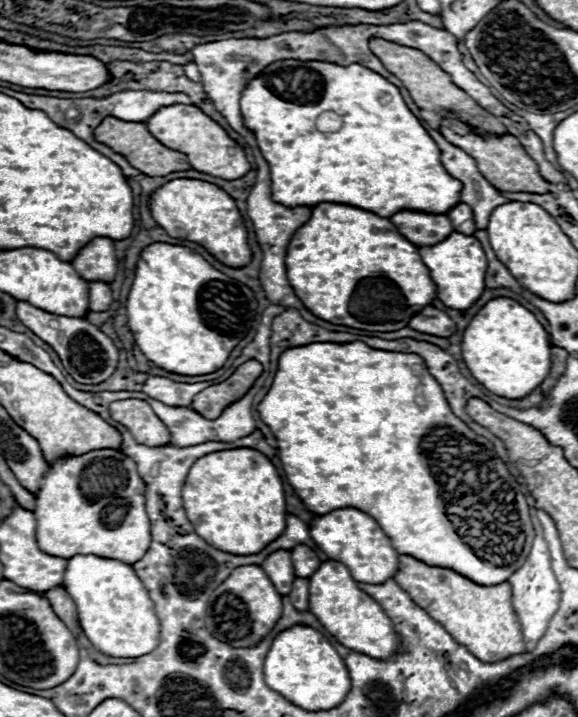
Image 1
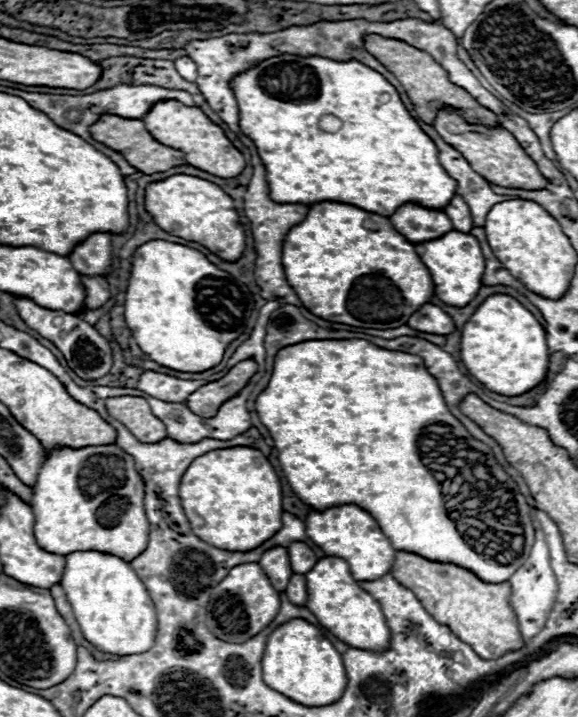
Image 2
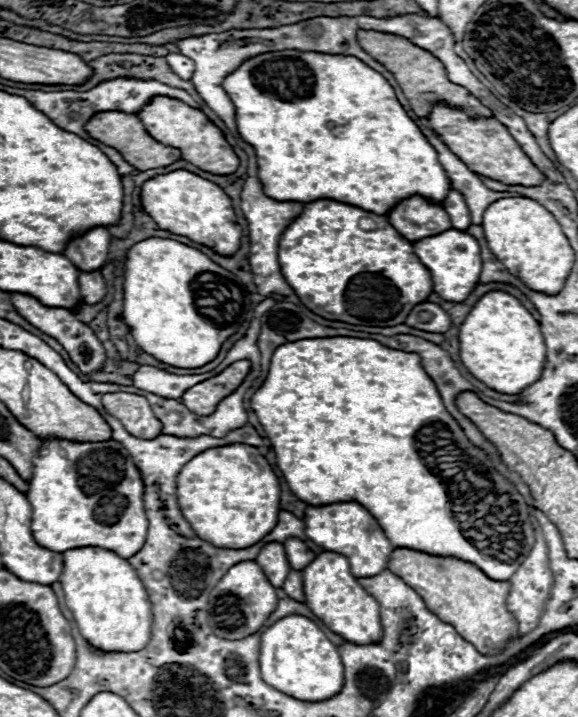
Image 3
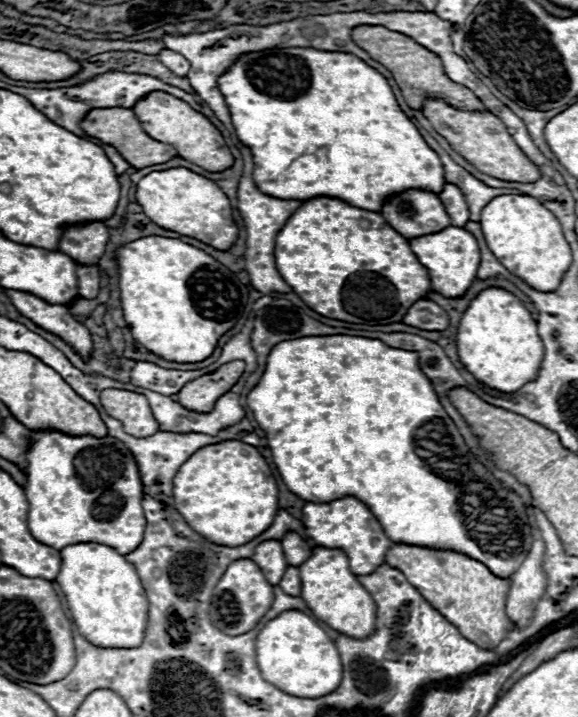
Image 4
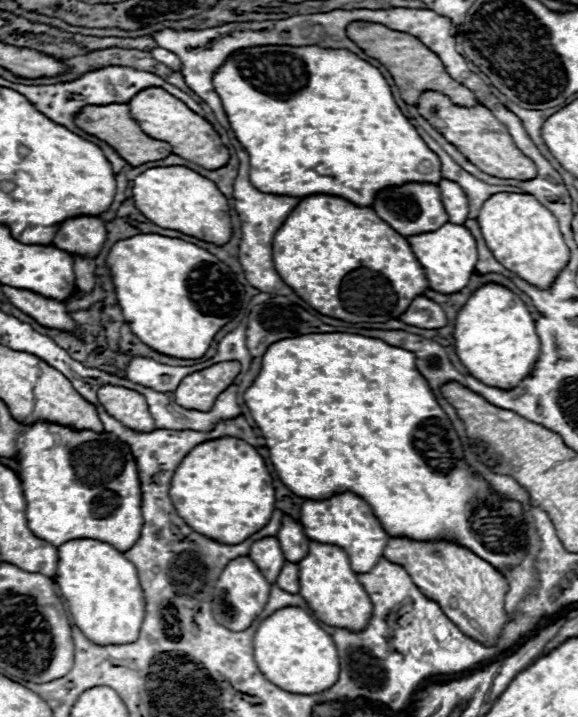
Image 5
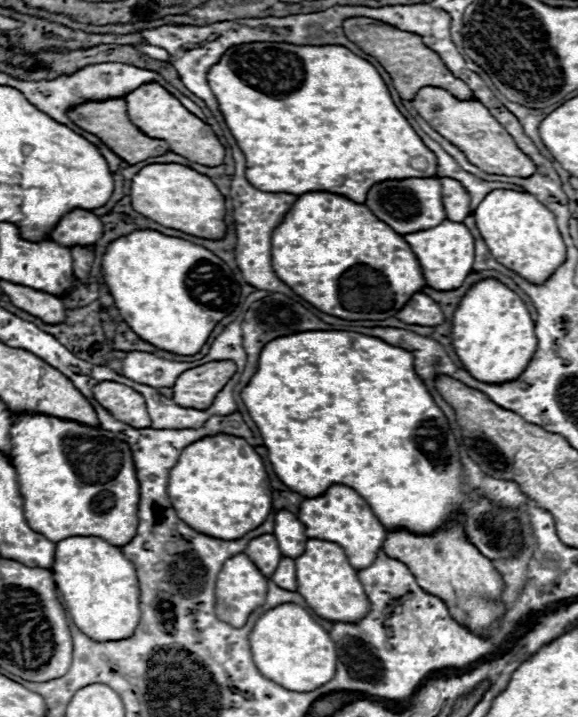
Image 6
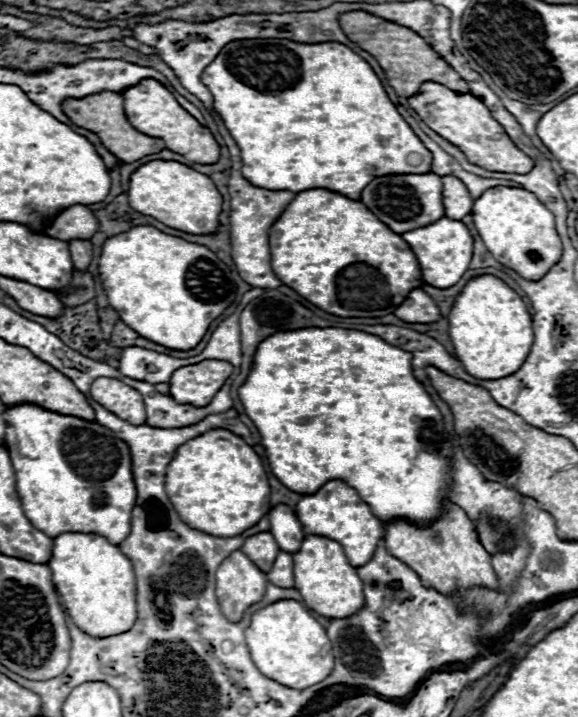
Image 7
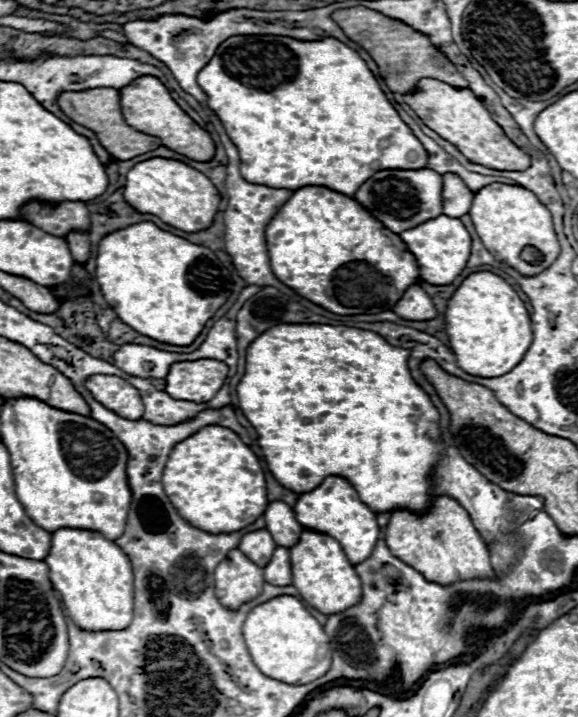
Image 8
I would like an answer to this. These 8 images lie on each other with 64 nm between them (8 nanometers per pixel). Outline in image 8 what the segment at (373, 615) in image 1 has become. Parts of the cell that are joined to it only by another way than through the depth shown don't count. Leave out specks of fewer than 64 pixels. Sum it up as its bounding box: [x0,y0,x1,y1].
[290,530,362,614]

